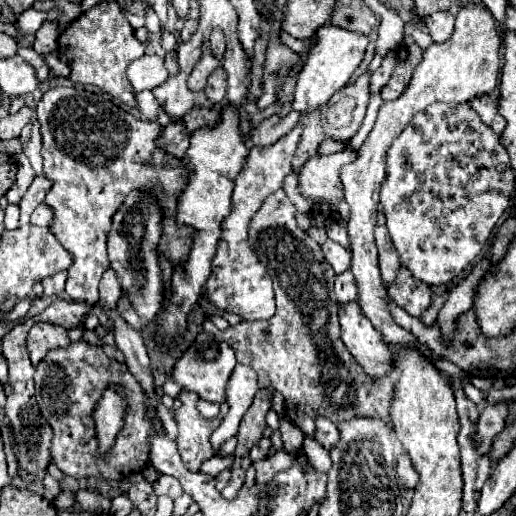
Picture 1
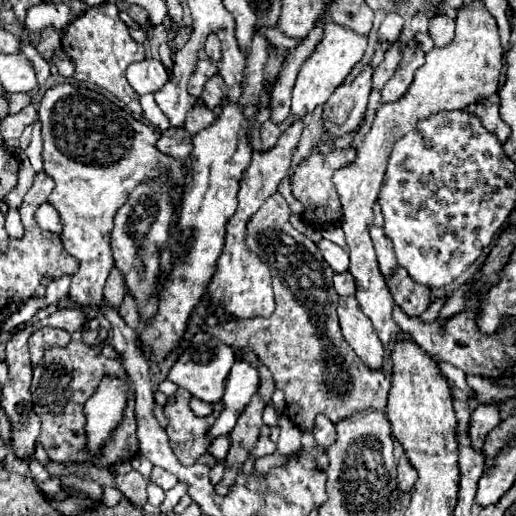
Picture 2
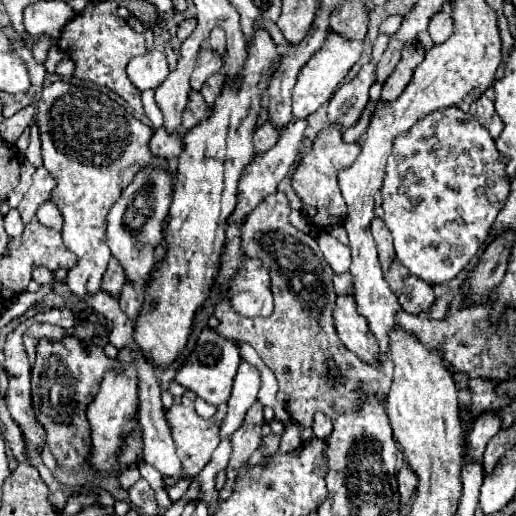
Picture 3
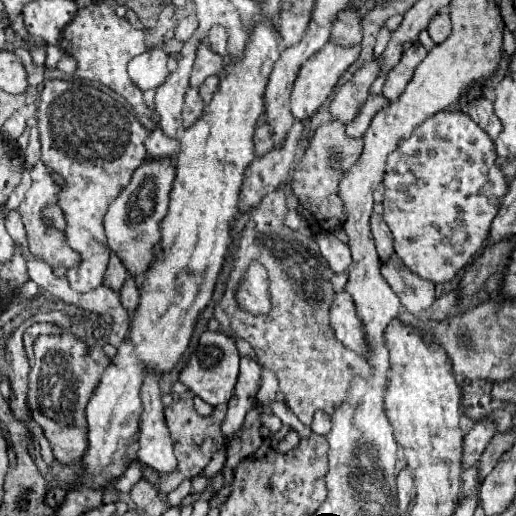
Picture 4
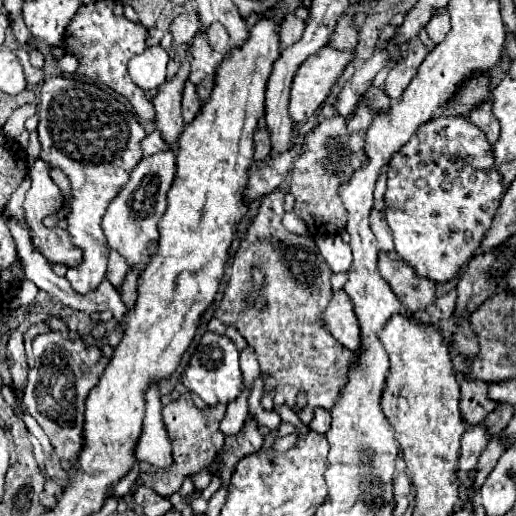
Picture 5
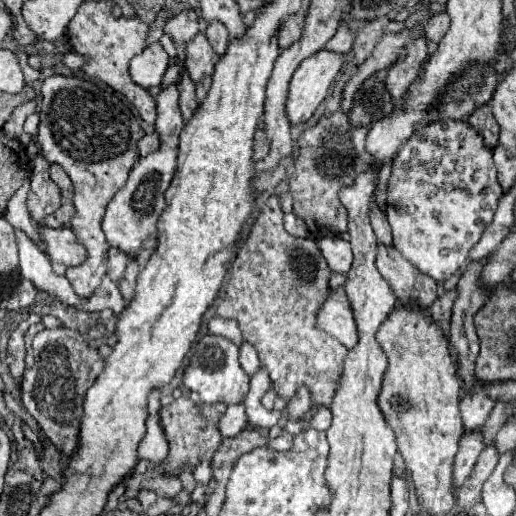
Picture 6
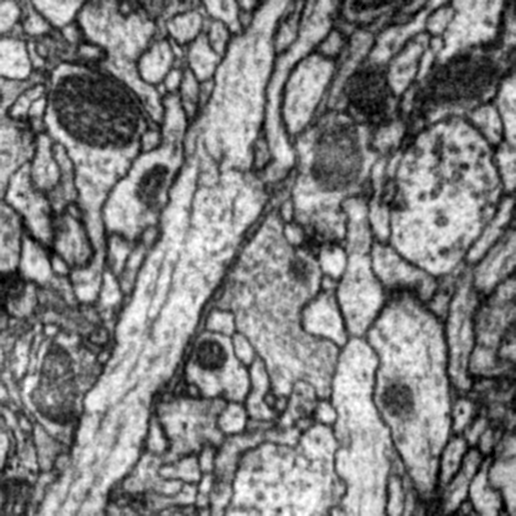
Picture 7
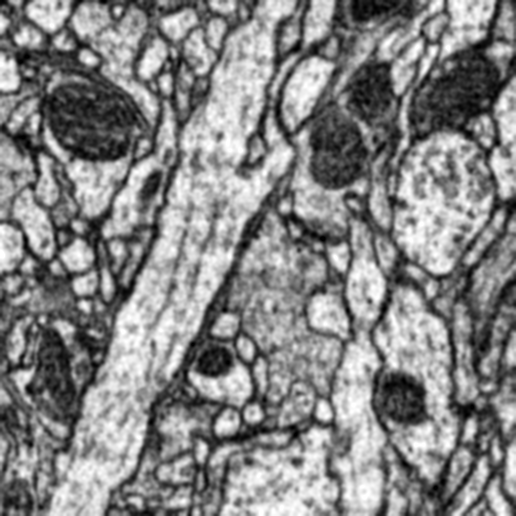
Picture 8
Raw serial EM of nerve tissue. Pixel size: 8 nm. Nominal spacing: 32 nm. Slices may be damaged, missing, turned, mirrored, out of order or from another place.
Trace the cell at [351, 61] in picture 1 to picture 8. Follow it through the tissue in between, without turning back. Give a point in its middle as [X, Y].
[306, 85]

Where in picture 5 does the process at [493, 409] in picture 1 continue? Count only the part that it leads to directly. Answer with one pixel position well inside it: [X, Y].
[472, 443]

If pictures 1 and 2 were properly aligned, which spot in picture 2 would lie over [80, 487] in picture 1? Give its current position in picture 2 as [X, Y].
[69, 475]

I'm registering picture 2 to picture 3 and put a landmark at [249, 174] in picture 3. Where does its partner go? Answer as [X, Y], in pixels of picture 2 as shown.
[250, 176]

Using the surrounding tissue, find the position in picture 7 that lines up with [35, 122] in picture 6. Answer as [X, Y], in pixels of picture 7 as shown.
[40, 106]

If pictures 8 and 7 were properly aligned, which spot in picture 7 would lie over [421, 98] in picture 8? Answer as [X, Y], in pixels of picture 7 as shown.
[424, 94]

